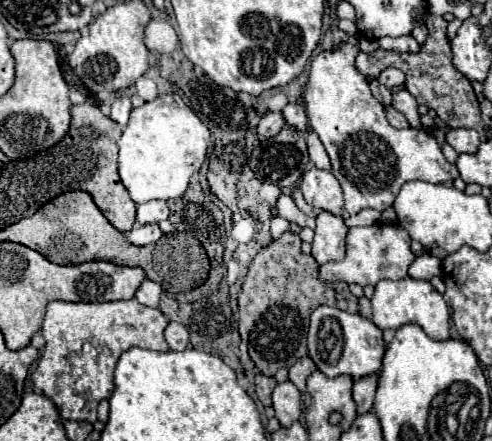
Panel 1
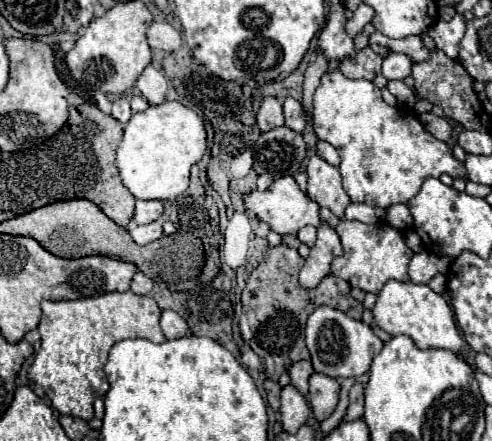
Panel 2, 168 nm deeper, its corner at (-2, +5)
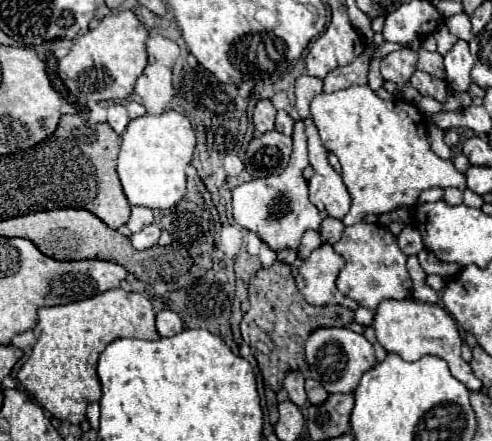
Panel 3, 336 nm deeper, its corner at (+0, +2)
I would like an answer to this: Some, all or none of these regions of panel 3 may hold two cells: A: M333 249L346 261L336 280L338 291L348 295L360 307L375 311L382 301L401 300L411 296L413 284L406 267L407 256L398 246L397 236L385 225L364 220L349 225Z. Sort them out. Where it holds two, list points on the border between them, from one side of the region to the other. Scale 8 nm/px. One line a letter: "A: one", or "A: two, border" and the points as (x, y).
A: one

